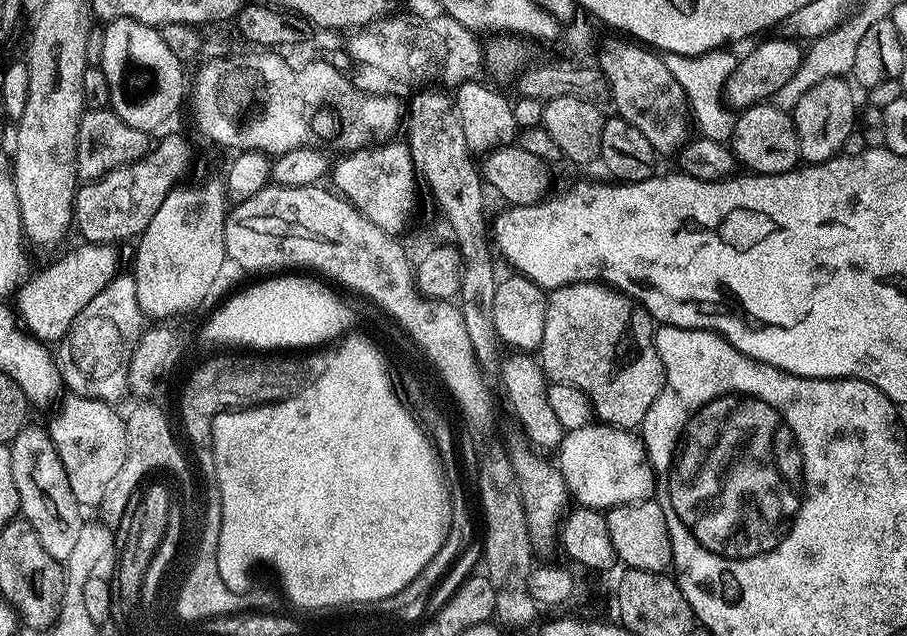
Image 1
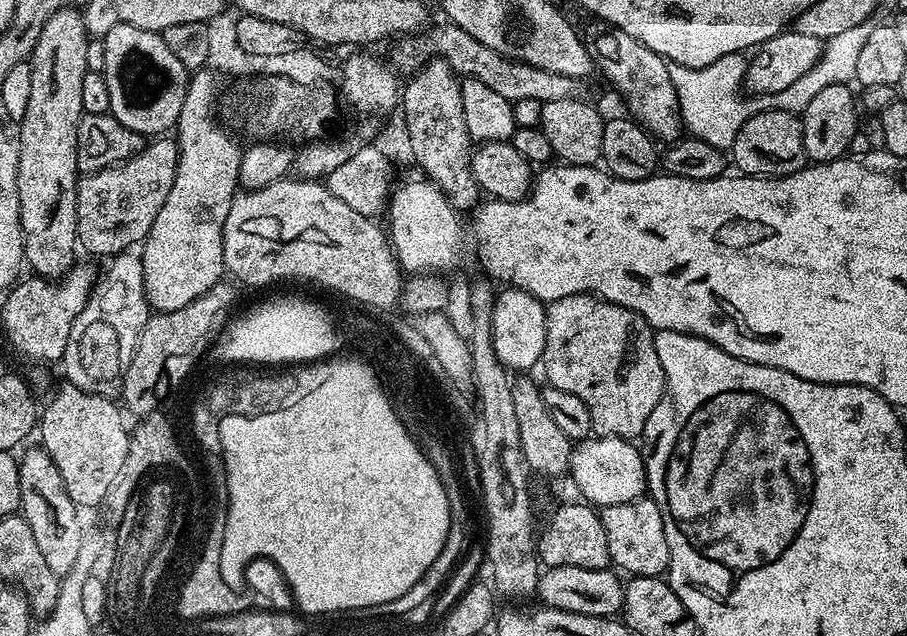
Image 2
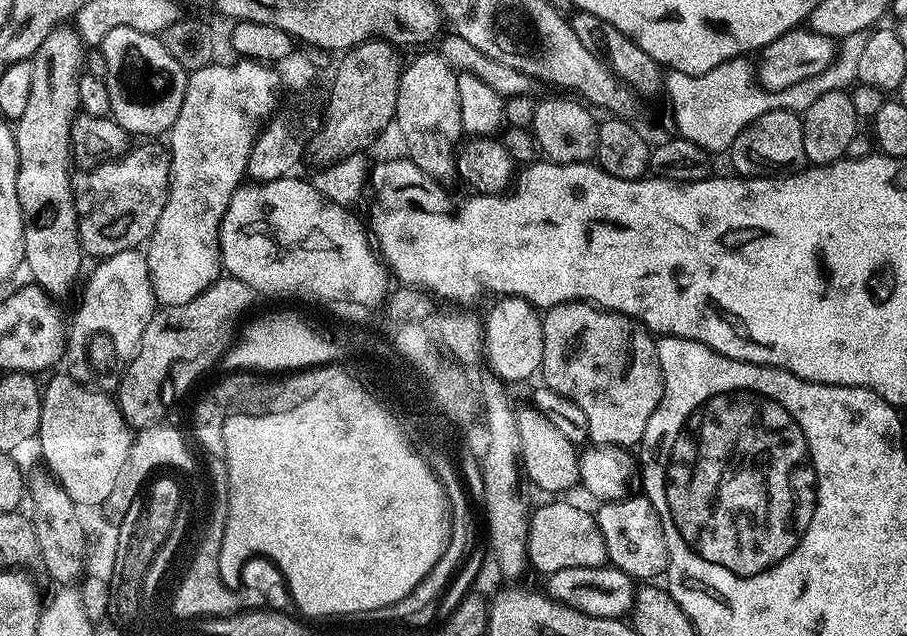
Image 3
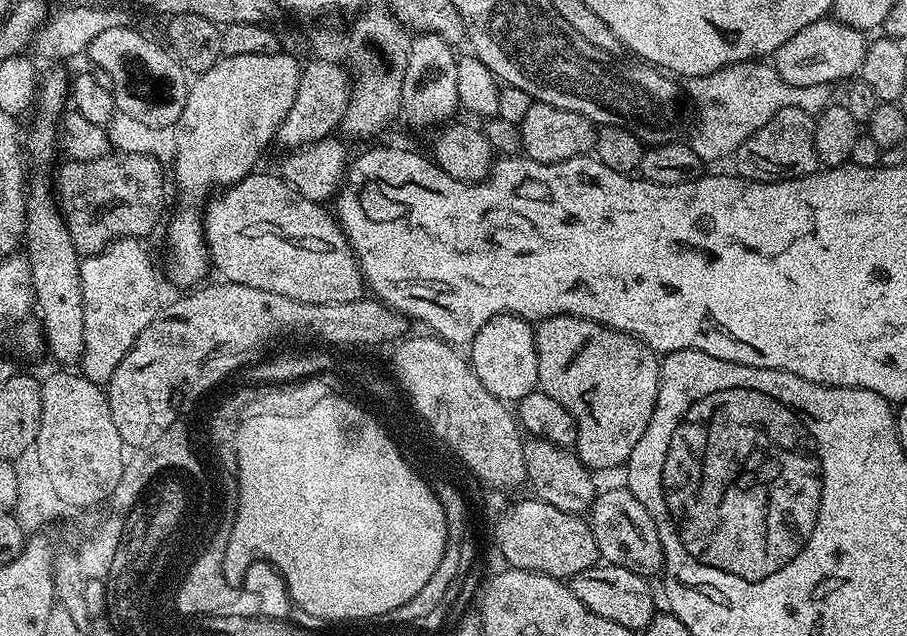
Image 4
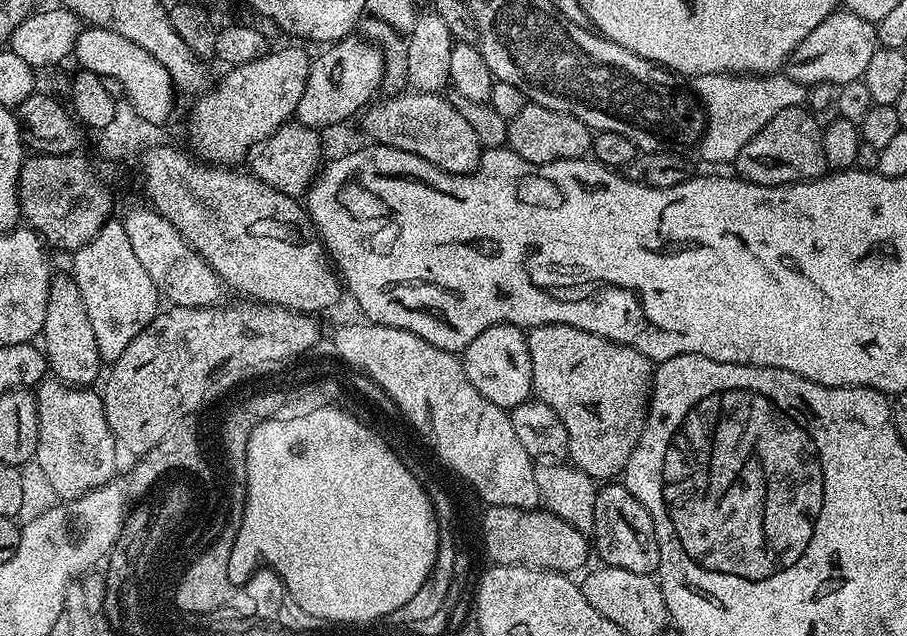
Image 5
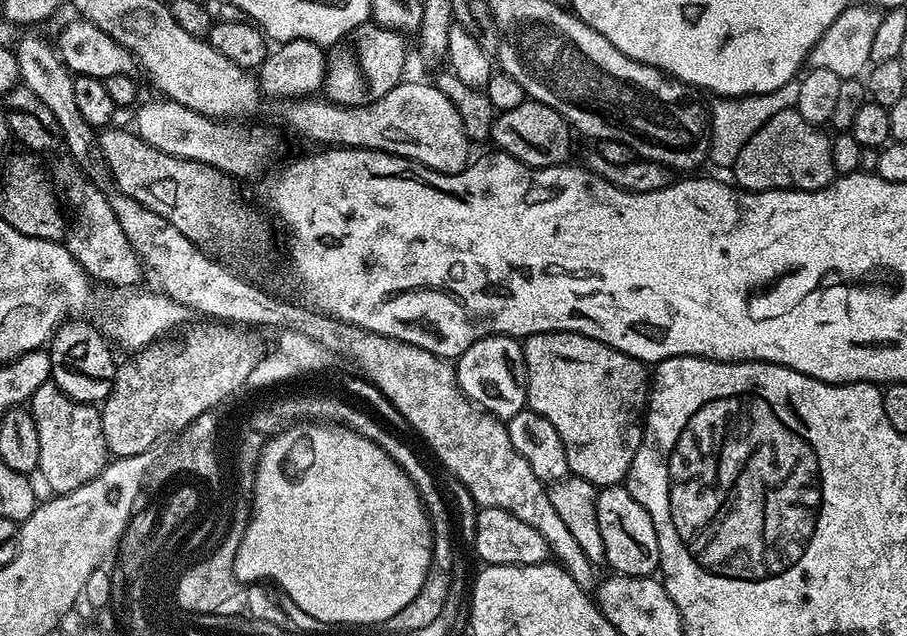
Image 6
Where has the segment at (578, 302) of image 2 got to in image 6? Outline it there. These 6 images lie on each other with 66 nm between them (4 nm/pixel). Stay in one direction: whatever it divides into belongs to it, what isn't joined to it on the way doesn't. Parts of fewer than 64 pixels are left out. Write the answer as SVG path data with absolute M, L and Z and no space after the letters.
M543 332L523 337L522 347L528 375L527 407L542 414L558 430L566 450L568 471L600 488L624 484L634 454L644 437L644 418L648 407L650 372L643 360L622 354L594 338L573 332Z

